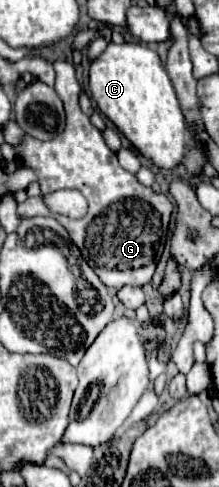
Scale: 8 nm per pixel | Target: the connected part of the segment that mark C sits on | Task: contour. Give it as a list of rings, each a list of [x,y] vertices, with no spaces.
[[[109,43],[105,53],[91,63],[89,91],[97,107],[115,127],[159,169],[175,169],[183,161],[187,129],[173,83],[159,55],[141,43]]]

